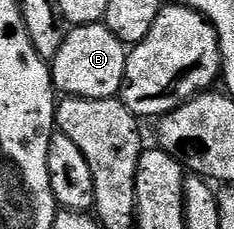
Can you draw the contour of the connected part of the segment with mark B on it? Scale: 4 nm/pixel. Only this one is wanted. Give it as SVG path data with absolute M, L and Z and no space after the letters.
M102 22L72 27L65 42L61 42L61 50L57 50L55 59L49 64L56 93L67 98L80 96L94 100L118 97L125 78L128 51L128 45L122 44L117 34Z

